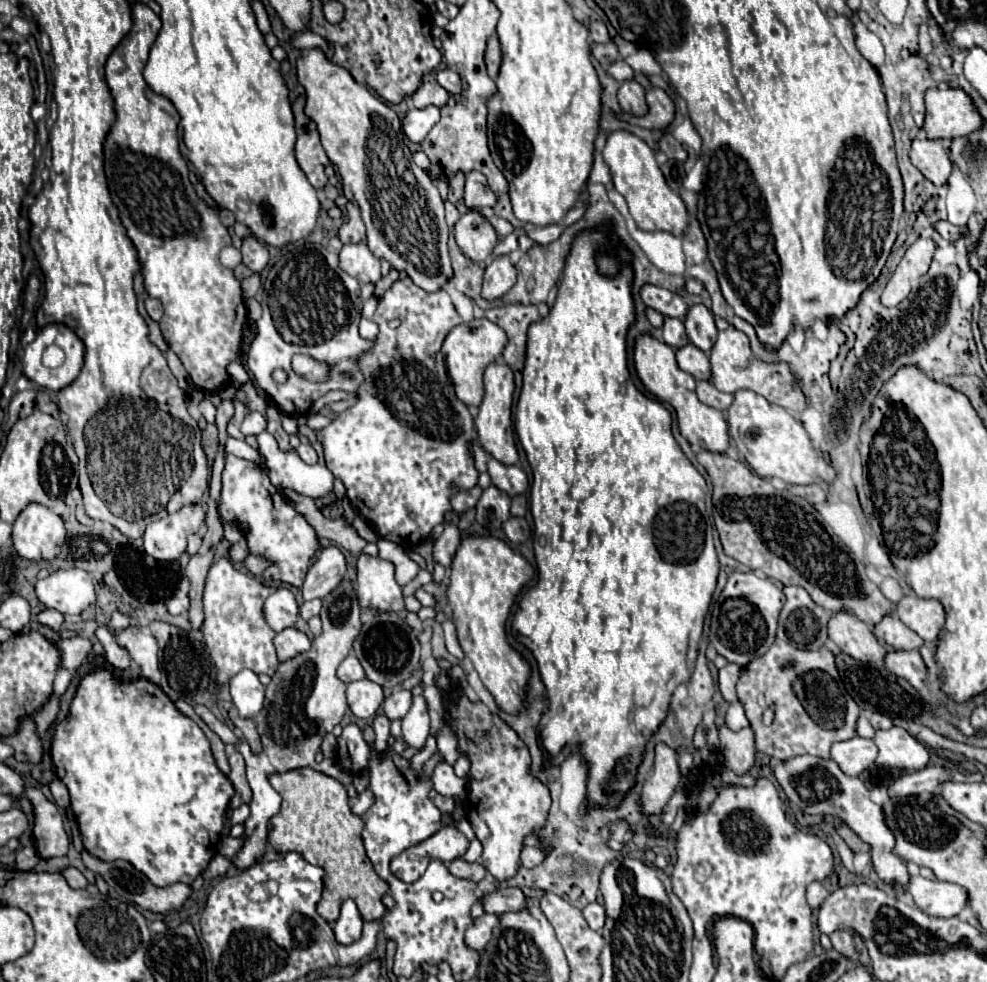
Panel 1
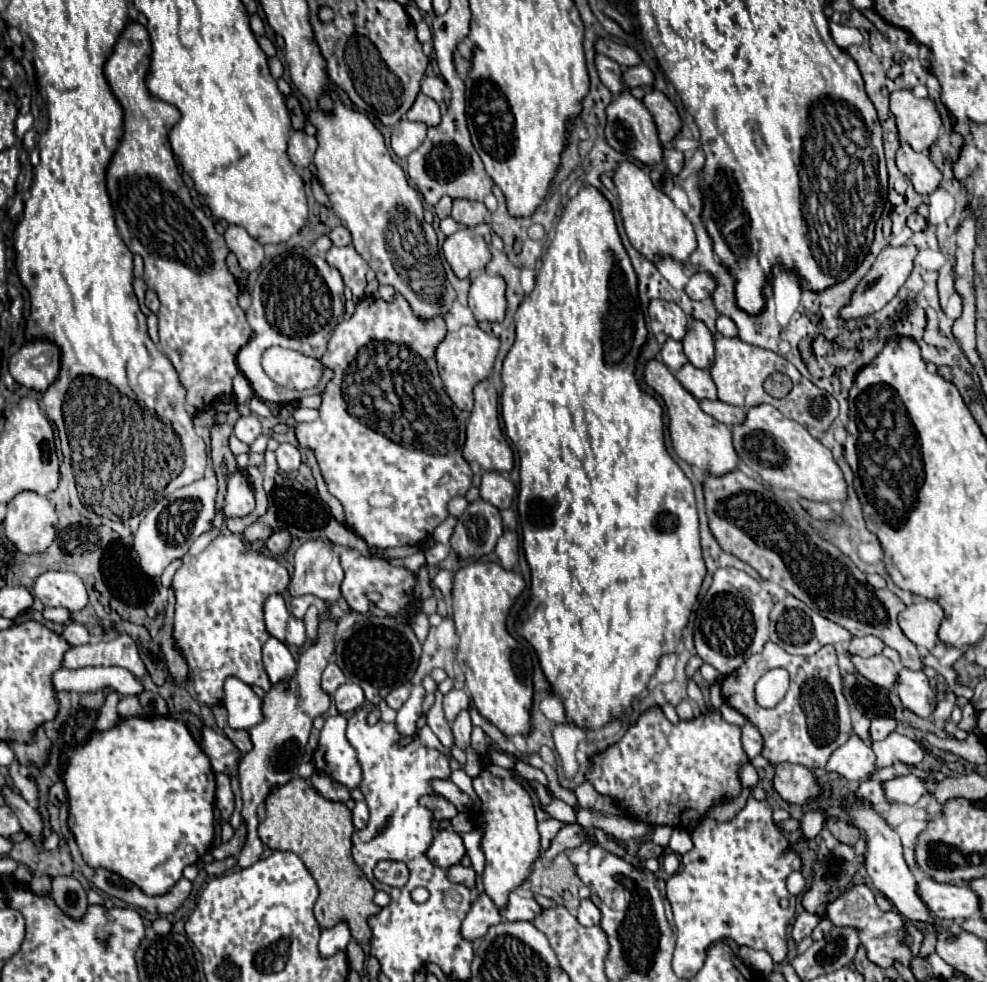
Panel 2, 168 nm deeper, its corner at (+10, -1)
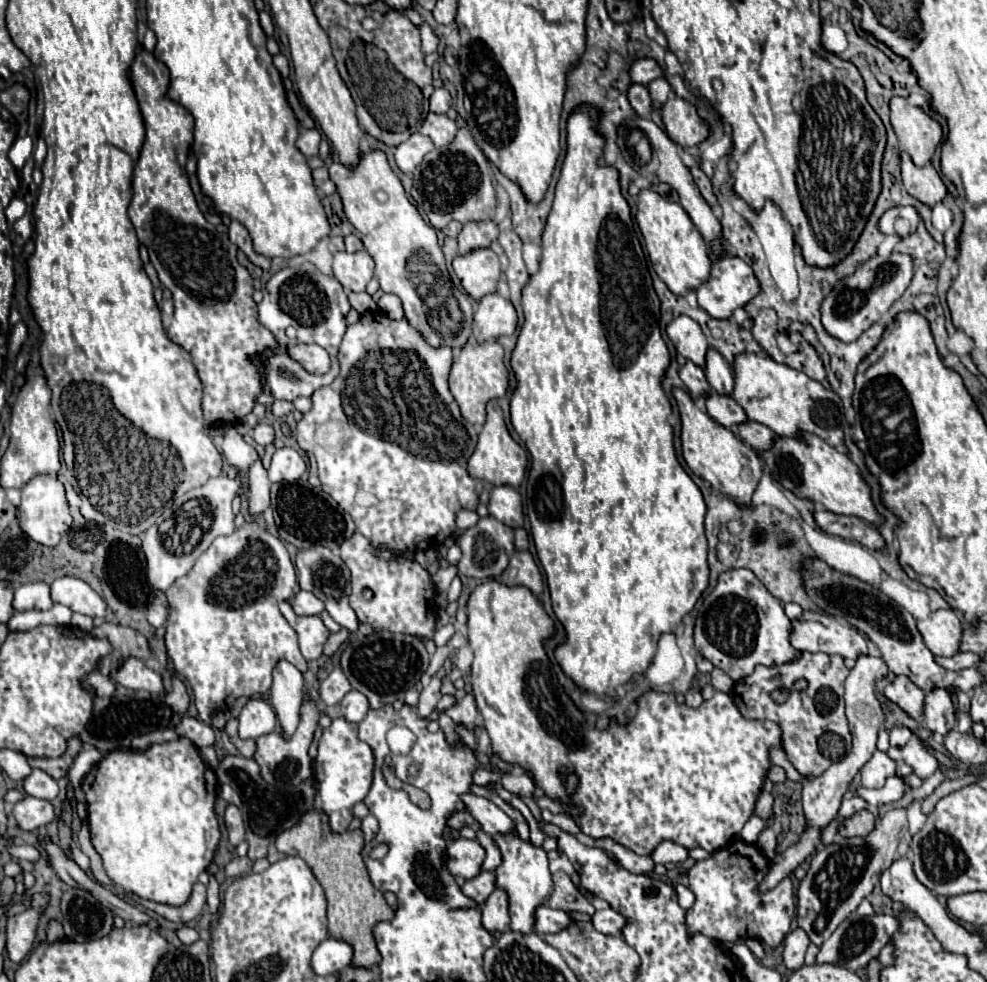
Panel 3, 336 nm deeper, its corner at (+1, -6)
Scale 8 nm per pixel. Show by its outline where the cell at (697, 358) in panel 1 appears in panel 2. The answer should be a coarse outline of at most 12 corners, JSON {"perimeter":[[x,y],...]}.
{"perimeter":[[685,363],[675,377],[695,399],[717,399],[709,371]]}

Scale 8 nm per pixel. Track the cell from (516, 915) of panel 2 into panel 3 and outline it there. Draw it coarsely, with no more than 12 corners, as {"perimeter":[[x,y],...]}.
{"perimeter":[[550,906],[536,910],[538,934],[560,932],[574,920]]}

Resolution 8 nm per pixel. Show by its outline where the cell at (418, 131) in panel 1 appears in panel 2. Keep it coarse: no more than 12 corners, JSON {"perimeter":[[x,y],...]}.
{"perimeter":[[401,119],[391,149],[407,157],[427,135],[425,123]]}

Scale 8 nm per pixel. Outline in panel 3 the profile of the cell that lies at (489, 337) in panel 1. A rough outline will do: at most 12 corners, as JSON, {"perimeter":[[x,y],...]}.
{"perimeter":[[496,340],[468,342],[449,387],[472,424],[508,390],[504,350]]}

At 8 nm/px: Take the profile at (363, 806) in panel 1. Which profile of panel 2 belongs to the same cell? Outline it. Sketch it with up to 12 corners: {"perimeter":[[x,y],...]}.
{"perimeter":[[357,801],[353,809],[355,829],[363,829],[369,821],[365,801]]}

